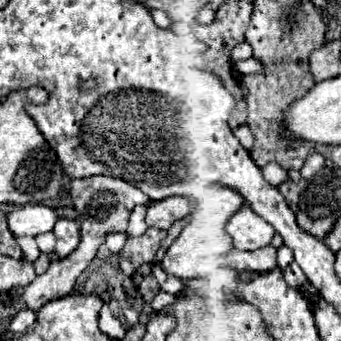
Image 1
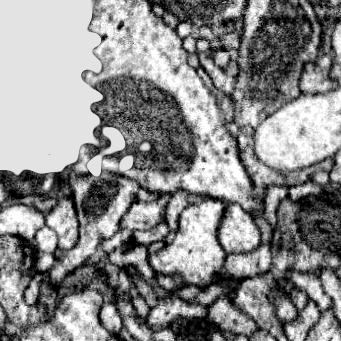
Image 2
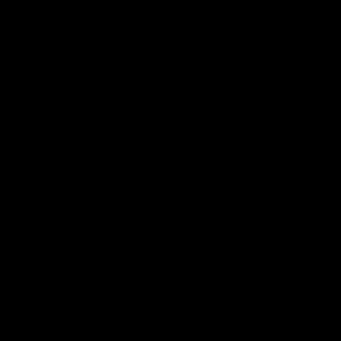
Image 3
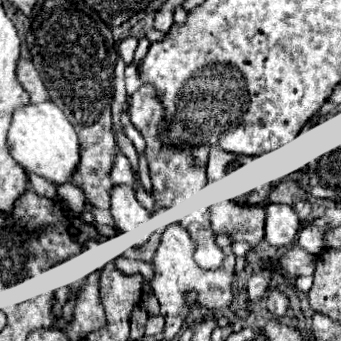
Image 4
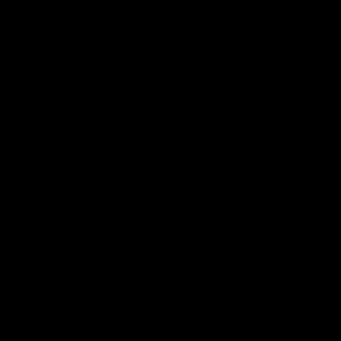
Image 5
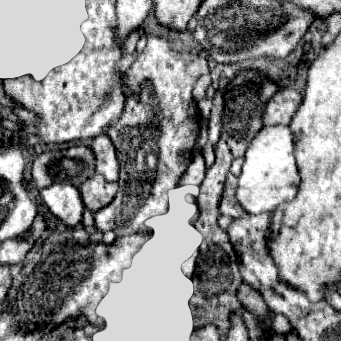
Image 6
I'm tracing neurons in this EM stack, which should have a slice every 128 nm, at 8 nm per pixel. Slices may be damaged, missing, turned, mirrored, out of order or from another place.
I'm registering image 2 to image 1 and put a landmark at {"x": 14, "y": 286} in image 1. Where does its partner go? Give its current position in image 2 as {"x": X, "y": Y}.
{"x": 14, "y": 280}

